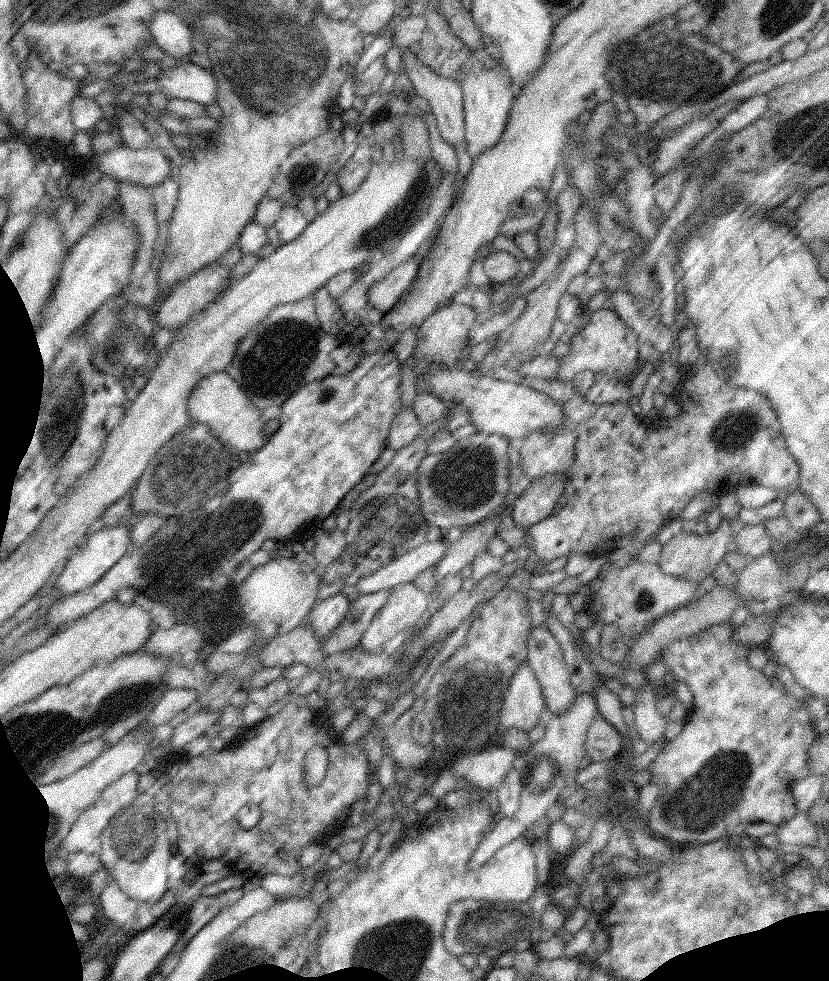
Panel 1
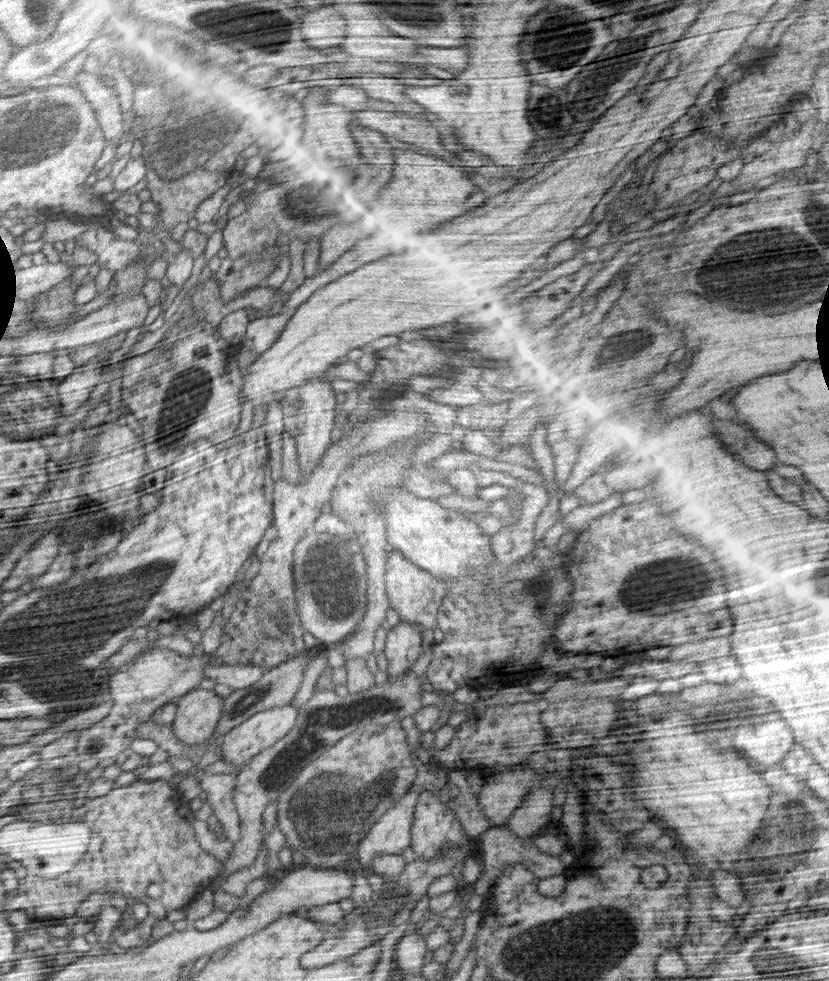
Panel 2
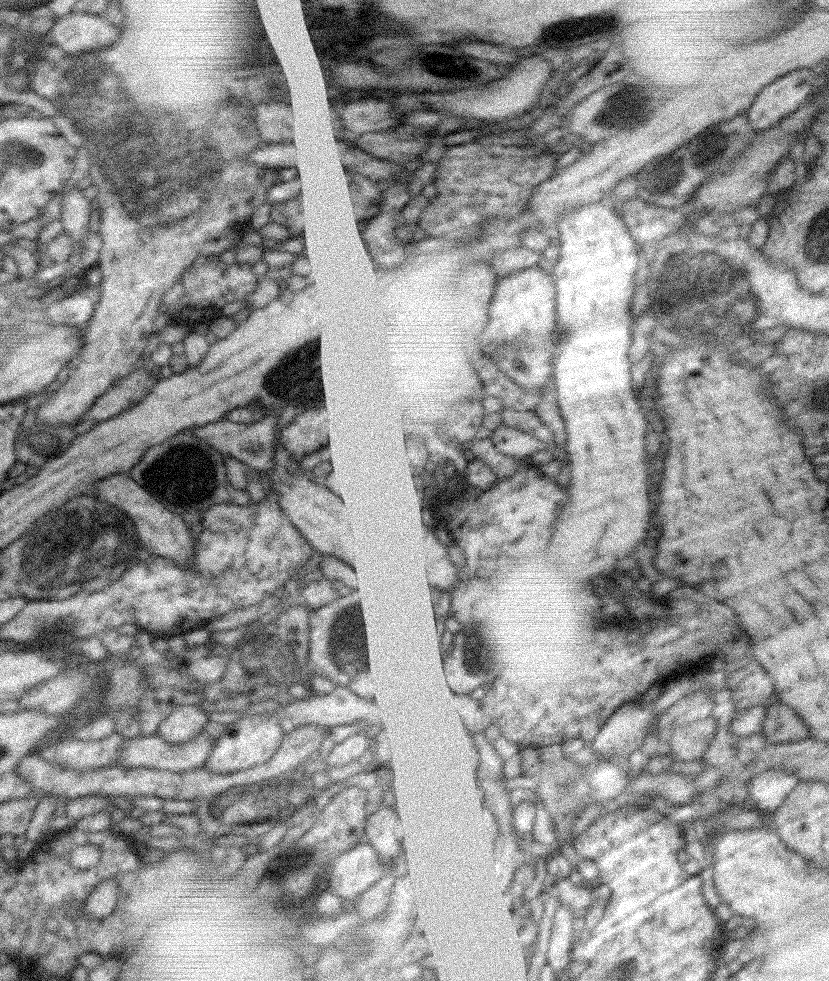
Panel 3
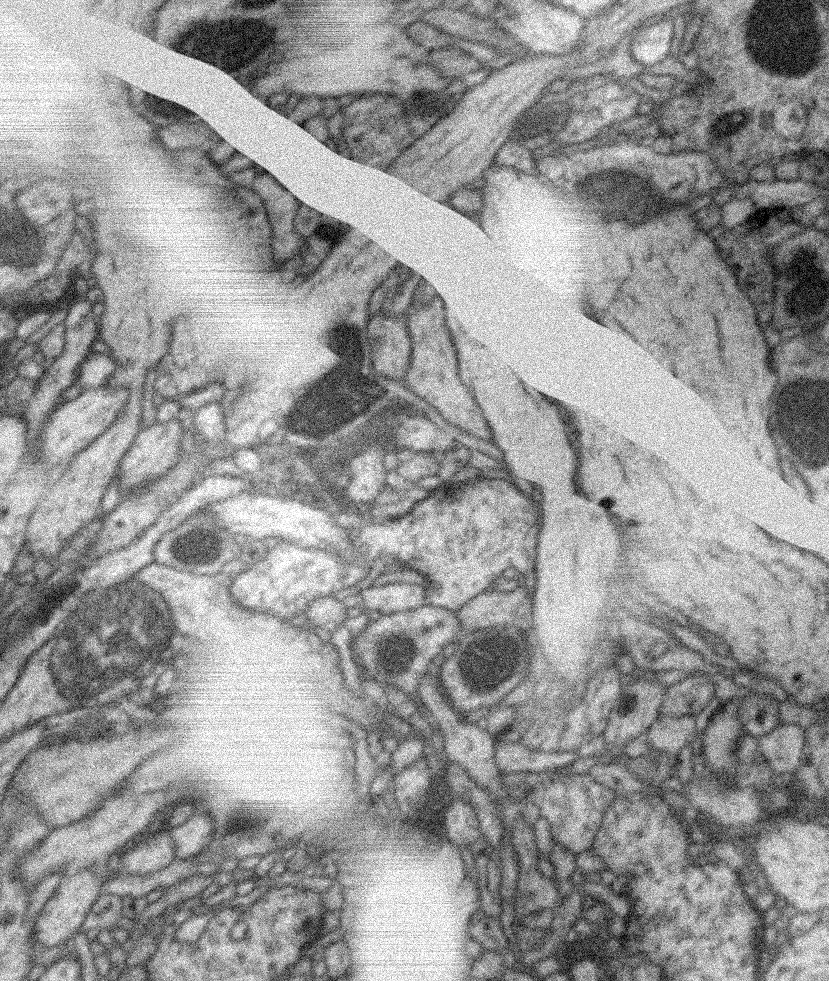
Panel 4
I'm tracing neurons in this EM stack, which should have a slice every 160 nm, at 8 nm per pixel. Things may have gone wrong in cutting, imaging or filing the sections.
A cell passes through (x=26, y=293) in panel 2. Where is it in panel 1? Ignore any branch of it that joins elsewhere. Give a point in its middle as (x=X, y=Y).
(x=131, y=166)

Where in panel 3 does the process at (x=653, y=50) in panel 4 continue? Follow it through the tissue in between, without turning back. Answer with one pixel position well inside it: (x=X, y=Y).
(x=773, y=104)

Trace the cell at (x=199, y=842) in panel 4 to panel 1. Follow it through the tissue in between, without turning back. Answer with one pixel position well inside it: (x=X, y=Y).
(x=365, y=608)

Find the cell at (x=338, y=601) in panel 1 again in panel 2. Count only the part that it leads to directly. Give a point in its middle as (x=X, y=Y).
(x=199, y=713)

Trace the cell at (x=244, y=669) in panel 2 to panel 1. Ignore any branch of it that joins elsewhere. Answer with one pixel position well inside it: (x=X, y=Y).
(x=404, y=570)

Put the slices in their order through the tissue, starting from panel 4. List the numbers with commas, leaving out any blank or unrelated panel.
4, 3, 1, 2

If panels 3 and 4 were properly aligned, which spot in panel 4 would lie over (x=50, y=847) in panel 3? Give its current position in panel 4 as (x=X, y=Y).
(x=150, y=931)

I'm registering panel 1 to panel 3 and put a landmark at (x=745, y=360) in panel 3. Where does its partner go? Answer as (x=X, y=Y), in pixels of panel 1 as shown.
(x=726, y=118)

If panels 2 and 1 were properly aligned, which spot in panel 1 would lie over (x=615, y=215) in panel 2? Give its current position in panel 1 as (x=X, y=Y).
(x=647, y=87)

